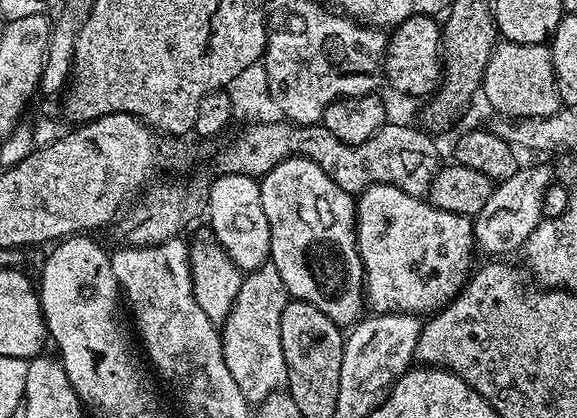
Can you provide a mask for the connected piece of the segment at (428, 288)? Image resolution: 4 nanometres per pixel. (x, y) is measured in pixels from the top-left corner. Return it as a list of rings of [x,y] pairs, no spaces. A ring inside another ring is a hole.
[[[367,186],[356,198],[356,247],[364,265],[367,305],[381,314],[417,316],[447,306],[470,277],[468,257],[474,254],[472,223],[467,214],[439,210],[424,198],[415,198],[393,186]]]

